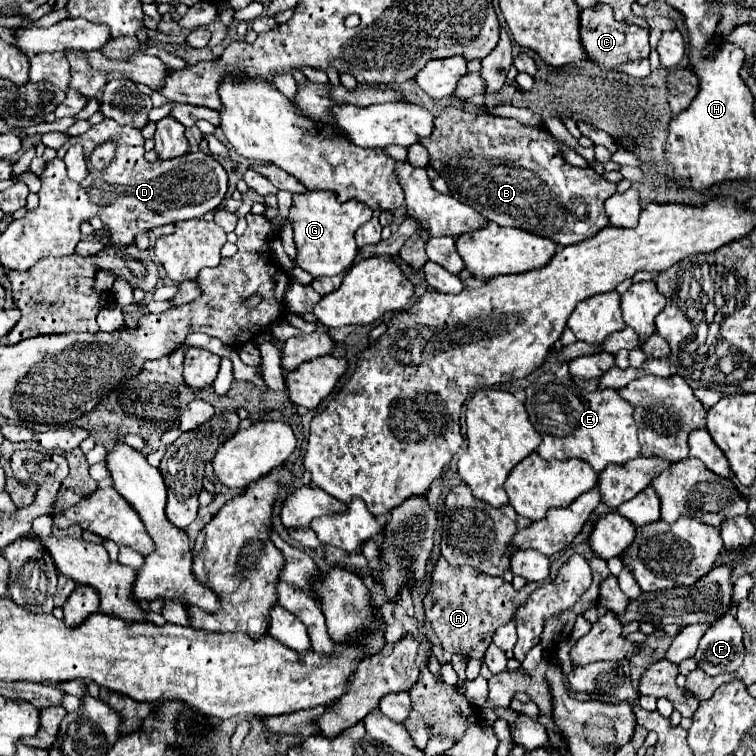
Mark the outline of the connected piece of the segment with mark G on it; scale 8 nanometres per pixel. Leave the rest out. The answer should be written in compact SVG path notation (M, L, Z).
M308 191L304 195L294 195L288 221L294 229L294 243L298 251L296 265L314 277L344 275L358 253L354 233L370 217L372 209L366 203L360 203L356 199L340 203L332 191Z

